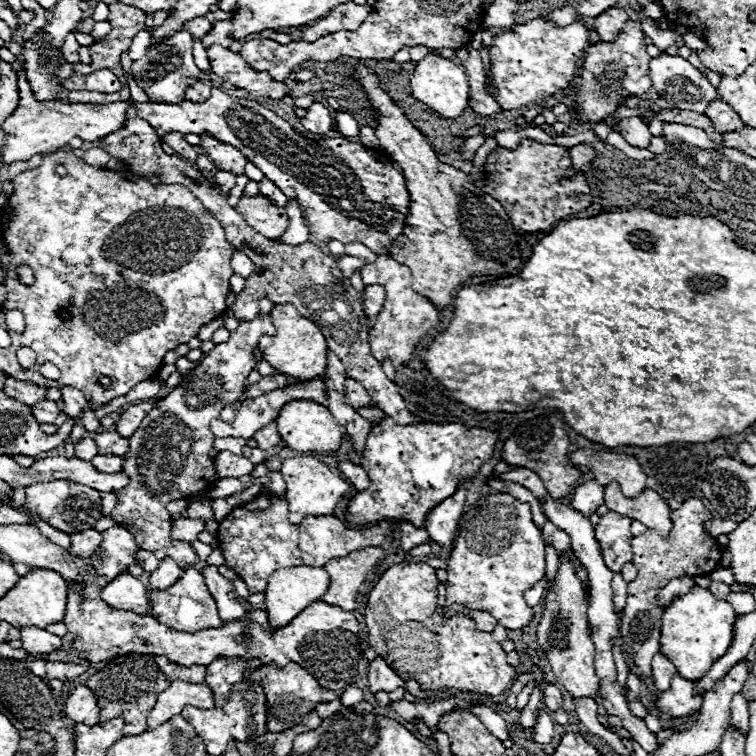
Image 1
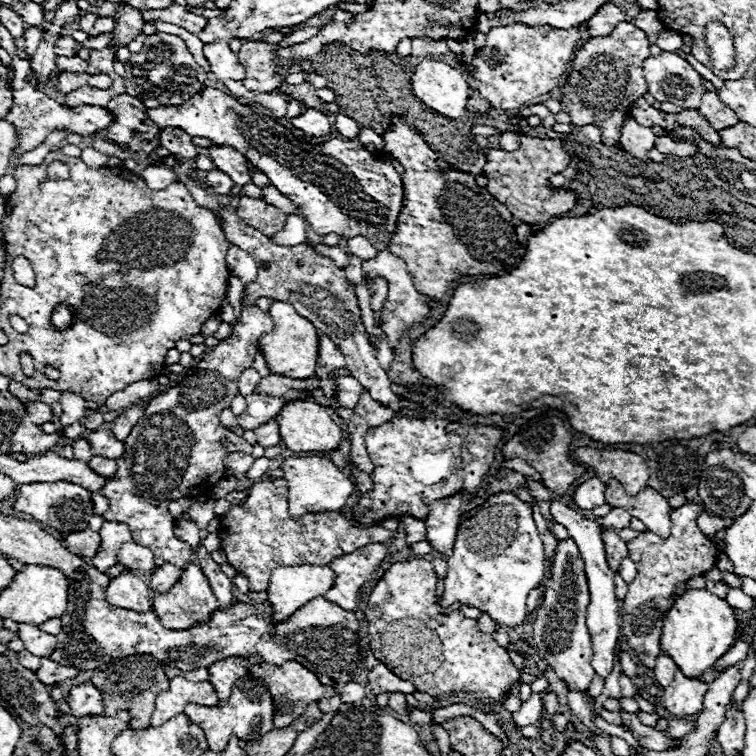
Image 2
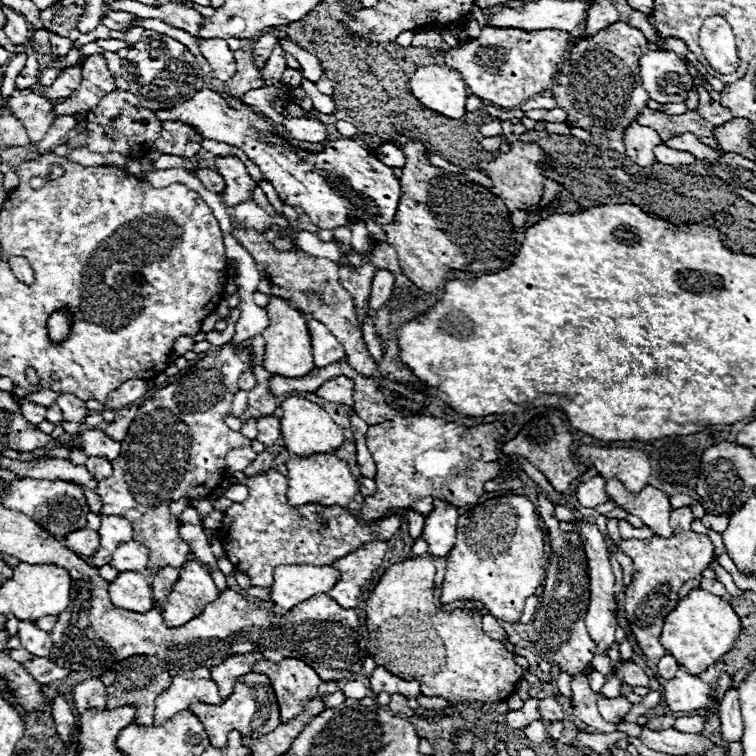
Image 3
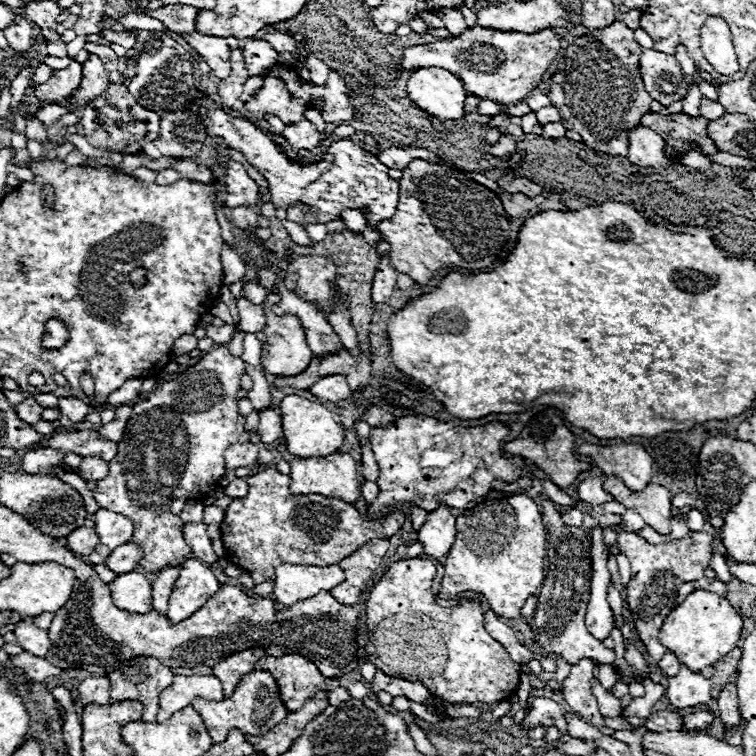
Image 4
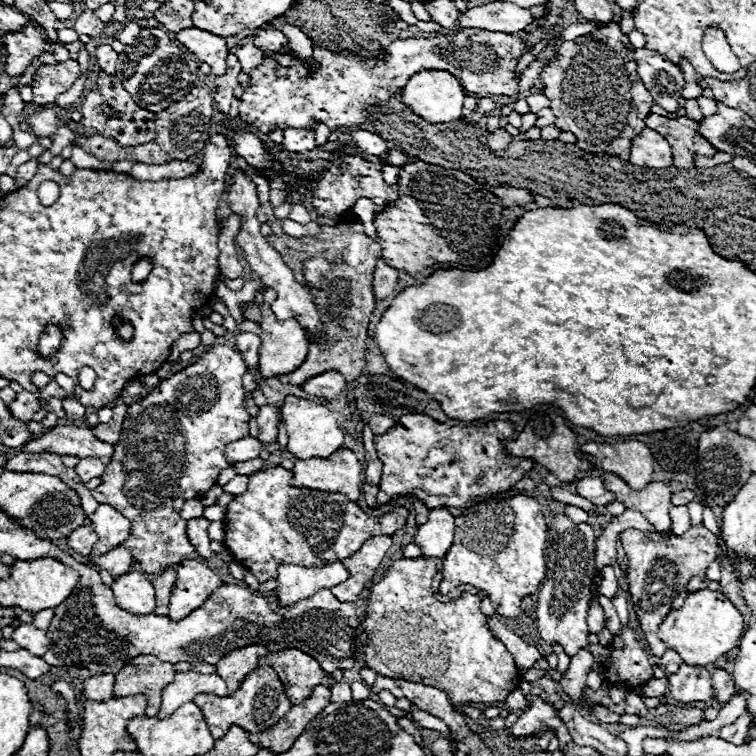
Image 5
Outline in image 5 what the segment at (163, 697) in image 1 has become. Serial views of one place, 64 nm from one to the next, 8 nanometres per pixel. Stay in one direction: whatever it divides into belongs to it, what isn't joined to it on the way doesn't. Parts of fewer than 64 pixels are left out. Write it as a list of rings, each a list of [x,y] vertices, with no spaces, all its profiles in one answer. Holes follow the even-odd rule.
[[[176,672],[174,682],[162,690],[162,706],[158,718],[168,718],[184,702],[194,700],[198,694],[226,696],[226,682],[218,674],[198,674],[198,672]]]

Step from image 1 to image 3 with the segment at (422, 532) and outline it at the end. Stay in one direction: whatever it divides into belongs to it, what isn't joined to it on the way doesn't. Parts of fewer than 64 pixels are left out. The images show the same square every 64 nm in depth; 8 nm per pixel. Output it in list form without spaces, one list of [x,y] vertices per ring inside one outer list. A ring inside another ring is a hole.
[[[408,510],[404,516],[406,516],[406,522],[408,522],[408,532],[410,532],[410,536],[412,536],[414,540],[418,540],[420,534],[422,534],[422,530],[424,530],[424,516],[418,514],[418,512],[412,512],[412,510]]]

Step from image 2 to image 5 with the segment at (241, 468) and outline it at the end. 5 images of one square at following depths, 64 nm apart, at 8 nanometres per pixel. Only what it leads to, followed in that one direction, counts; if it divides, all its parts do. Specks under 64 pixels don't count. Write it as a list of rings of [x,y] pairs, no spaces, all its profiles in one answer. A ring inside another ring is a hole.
[[[246,436],[244,440],[236,440],[236,442],[232,442],[232,444],[226,446],[226,458],[232,464],[236,464],[236,462],[248,462],[252,458],[258,458],[260,450],[262,450],[262,444],[256,438]]]

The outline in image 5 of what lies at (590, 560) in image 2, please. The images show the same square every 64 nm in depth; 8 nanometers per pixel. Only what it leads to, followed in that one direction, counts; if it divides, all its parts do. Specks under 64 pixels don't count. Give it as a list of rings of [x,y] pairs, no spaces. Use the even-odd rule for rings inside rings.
[[[594,598],[594,600],[590,602],[587,624],[588,630],[590,630],[592,634],[600,634],[600,632],[606,628],[606,614],[604,614],[604,608],[600,606],[598,598]]]

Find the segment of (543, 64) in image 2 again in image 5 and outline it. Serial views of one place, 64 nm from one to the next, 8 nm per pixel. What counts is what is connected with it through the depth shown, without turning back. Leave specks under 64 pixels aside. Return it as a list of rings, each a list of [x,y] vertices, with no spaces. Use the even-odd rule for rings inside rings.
[[[462,28],[458,34],[438,34],[430,38],[412,38],[412,40],[396,40],[392,46],[388,46],[378,60],[364,60],[358,56],[342,56],[334,54],[324,48],[314,48],[314,58],[322,64],[322,70],[314,76],[314,72],[308,68],[306,62],[294,58],[290,52],[266,52],[264,62],[250,74],[250,88],[244,90],[242,102],[240,102],[240,114],[238,118],[244,120],[248,126],[252,126],[258,134],[268,134],[276,124],[284,128],[308,128],[314,126],[314,120],[324,122],[330,128],[352,128],[362,122],[366,122],[368,110],[390,100],[398,88],[406,84],[406,80],[420,72],[420,70],[448,70],[450,74],[456,74],[464,90],[476,94],[478,98],[484,96],[516,96],[518,80],[516,66],[524,52],[532,52],[534,60],[542,54],[542,50],[550,44],[548,38],[542,38],[538,42],[528,42],[520,34],[504,34],[504,32],[490,32],[480,28]]]

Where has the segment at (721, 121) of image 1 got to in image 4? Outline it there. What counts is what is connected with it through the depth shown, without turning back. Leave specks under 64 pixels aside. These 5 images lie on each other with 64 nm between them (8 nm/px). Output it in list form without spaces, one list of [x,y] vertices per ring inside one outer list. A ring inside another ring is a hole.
[[[702,98],[702,102],[700,102],[700,116],[704,116],[706,120],[712,120],[712,118],[722,118],[724,114],[726,114],[726,110],[716,100]]]

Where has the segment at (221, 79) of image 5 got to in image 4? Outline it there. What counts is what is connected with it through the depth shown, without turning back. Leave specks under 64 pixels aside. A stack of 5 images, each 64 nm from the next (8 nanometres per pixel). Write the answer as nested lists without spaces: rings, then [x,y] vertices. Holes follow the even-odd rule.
[[[232,50],[230,62],[232,62],[232,74],[218,84],[218,96],[220,96],[220,102],[226,108],[230,108],[242,96],[244,82],[250,78],[250,74],[246,70],[244,56],[242,56],[242,50]]]

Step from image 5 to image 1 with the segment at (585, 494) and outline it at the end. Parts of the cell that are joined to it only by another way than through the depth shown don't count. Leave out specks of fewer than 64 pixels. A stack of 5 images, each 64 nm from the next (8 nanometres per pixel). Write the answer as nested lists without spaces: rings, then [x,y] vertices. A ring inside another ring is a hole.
[[[590,480],[574,490],[570,506],[582,514],[594,514],[596,508],[602,504],[604,504],[604,486],[600,486],[596,480]]]

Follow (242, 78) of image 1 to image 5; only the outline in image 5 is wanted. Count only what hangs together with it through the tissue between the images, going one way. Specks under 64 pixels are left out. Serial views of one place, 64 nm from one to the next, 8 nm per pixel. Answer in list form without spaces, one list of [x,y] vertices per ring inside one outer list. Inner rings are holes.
[[[192,26],[192,28],[178,32],[176,40],[182,42],[200,62],[206,62],[214,70],[214,76],[226,74],[226,70],[228,70],[226,58],[230,52],[228,52],[224,38],[208,34],[204,30]]]

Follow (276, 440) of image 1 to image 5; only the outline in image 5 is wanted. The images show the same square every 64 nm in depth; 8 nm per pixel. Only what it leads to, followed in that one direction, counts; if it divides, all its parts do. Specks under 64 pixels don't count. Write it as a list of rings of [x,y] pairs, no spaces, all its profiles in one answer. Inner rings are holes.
[[[268,404],[260,406],[256,420],[258,420],[258,428],[260,428],[260,434],[258,434],[260,442],[264,442],[264,444],[274,442],[278,436],[278,410]]]

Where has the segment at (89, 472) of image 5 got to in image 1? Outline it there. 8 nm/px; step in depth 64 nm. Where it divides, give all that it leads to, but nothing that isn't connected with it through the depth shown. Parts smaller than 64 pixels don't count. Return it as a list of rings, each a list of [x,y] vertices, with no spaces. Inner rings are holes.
[[[98,454],[98,456],[94,456],[92,464],[100,472],[120,472],[122,464],[124,464],[124,458],[104,458],[102,454]]]

